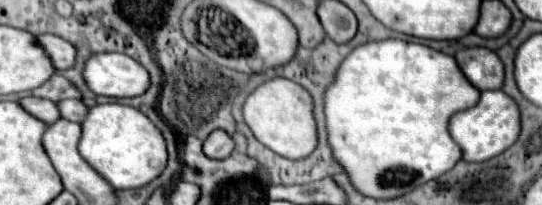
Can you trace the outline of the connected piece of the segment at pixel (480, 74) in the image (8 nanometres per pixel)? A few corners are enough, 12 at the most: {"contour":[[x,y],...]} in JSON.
{"contour":[[486,47],[456,55],[464,77],[480,91],[500,89],[504,65]]}

